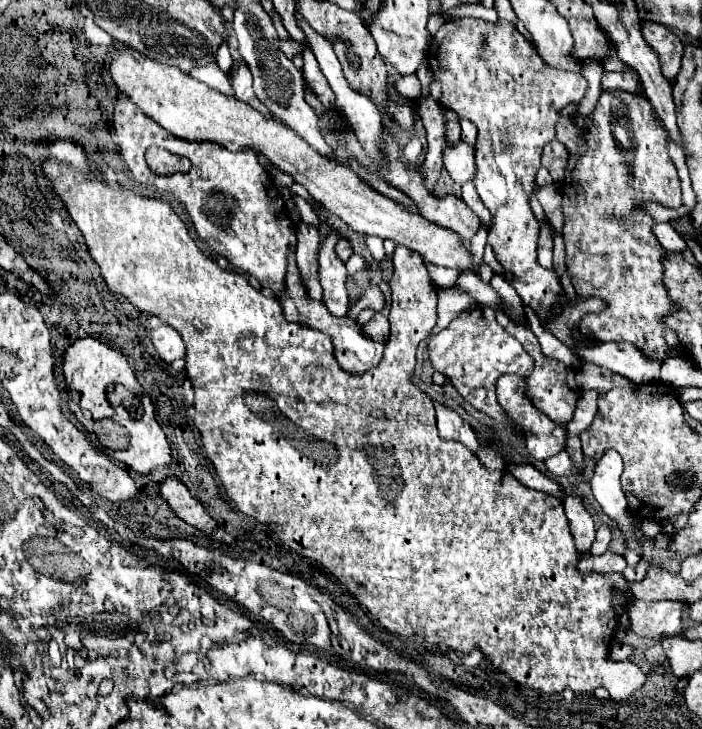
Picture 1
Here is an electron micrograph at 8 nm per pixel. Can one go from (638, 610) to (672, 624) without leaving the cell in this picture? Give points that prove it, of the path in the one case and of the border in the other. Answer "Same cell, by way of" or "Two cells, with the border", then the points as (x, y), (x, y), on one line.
Same cell, by way of (653, 626)

